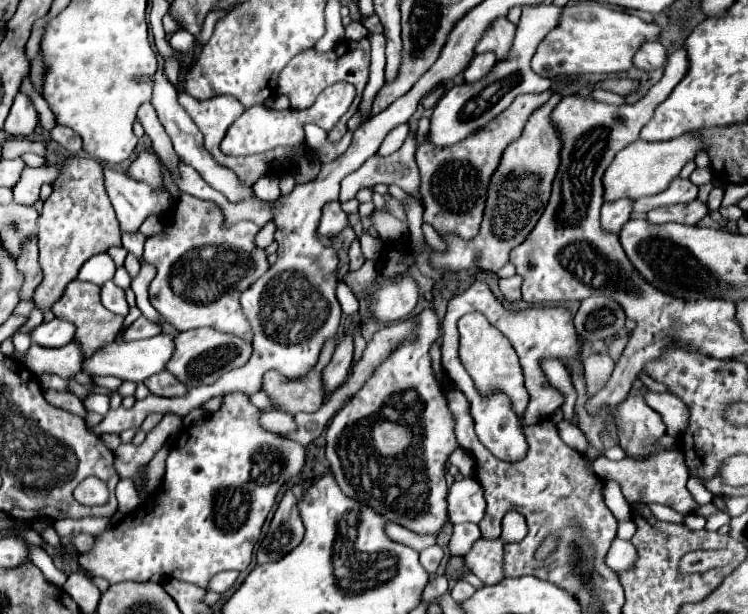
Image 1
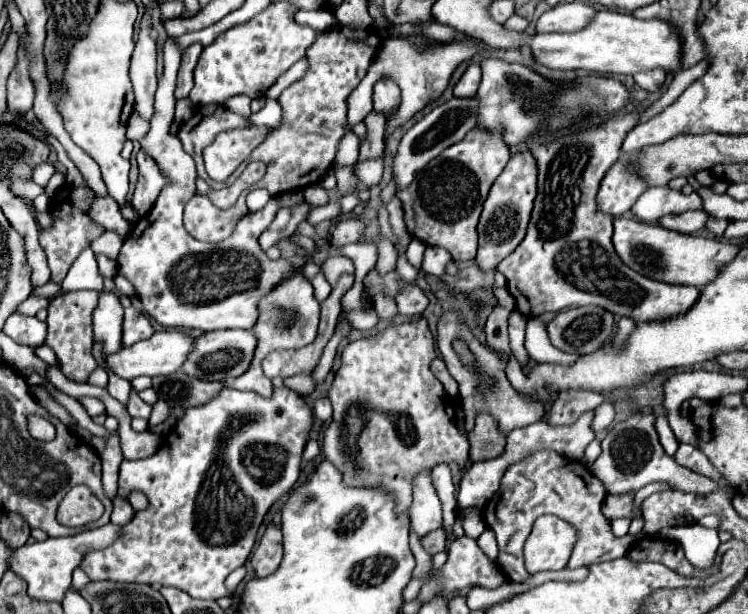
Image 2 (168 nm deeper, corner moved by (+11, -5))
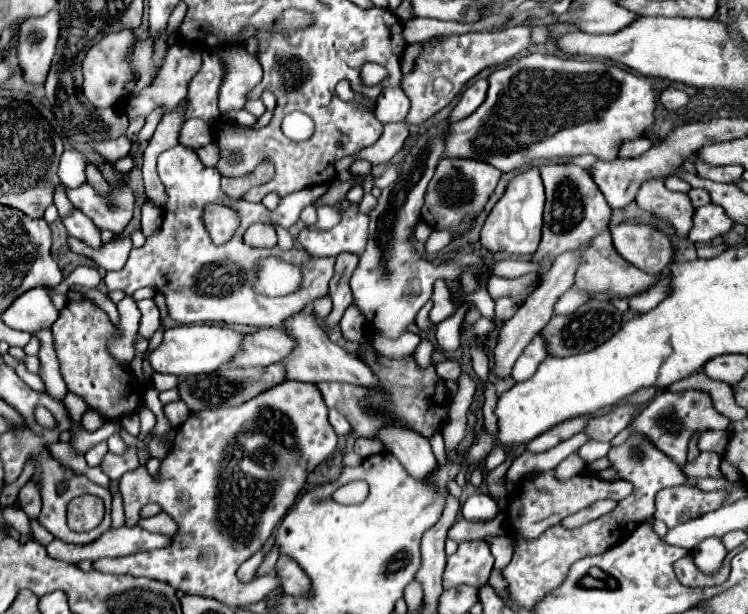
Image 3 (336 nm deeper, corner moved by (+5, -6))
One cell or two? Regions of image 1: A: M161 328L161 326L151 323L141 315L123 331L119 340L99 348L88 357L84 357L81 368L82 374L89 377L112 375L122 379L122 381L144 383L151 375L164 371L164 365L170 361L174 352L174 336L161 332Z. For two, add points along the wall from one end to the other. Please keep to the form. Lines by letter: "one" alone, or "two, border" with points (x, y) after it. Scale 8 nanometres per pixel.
A: two, border (161, 332), (142, 339), (119, 340)

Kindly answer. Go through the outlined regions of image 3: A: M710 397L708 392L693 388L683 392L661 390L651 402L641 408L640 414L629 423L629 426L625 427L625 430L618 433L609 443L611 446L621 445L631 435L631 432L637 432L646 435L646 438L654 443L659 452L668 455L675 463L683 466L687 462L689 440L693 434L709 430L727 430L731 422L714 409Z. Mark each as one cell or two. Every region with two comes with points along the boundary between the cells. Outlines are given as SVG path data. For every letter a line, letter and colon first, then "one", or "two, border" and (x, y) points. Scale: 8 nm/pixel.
A: one

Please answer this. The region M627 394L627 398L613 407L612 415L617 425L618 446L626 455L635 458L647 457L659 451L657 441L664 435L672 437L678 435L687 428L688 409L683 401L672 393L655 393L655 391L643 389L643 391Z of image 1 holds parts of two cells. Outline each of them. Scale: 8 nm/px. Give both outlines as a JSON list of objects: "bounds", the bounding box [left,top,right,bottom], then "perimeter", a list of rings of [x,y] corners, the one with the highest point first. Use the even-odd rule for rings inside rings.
[{"bounds":[641,389,688,437],"perimeter":[[[643,389],[641,394],[645,403],[663,418],[666,434],[678,437],[687,428],[688,409],[687,406],[684,406],[683,401],[679,400],[679,397],[669,392],[655,393],[647,389]]]},{"bounds":[613,392,666,457],"perimeter":[[[641,392],[627,394],[627,398],[613,407],[617,425],[618,446],[626,455],[647,457],[659,451],[657,441],[666,435],[666,425],[657,411],[643,400]]]}]

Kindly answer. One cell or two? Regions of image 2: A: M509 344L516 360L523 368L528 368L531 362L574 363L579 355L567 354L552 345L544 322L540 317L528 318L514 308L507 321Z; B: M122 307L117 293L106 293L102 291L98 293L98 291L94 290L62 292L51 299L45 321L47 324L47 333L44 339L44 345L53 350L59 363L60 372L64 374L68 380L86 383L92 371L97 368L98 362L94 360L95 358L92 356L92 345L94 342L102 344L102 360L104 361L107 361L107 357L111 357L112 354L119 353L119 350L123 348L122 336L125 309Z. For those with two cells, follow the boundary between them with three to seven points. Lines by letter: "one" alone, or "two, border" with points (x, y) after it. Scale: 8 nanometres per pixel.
A: two, border (528, 318), (524, 329), (523, 347), (531, 361)
B: two, border (99, 293), (96, 306), (92, 312), (93, 342)

